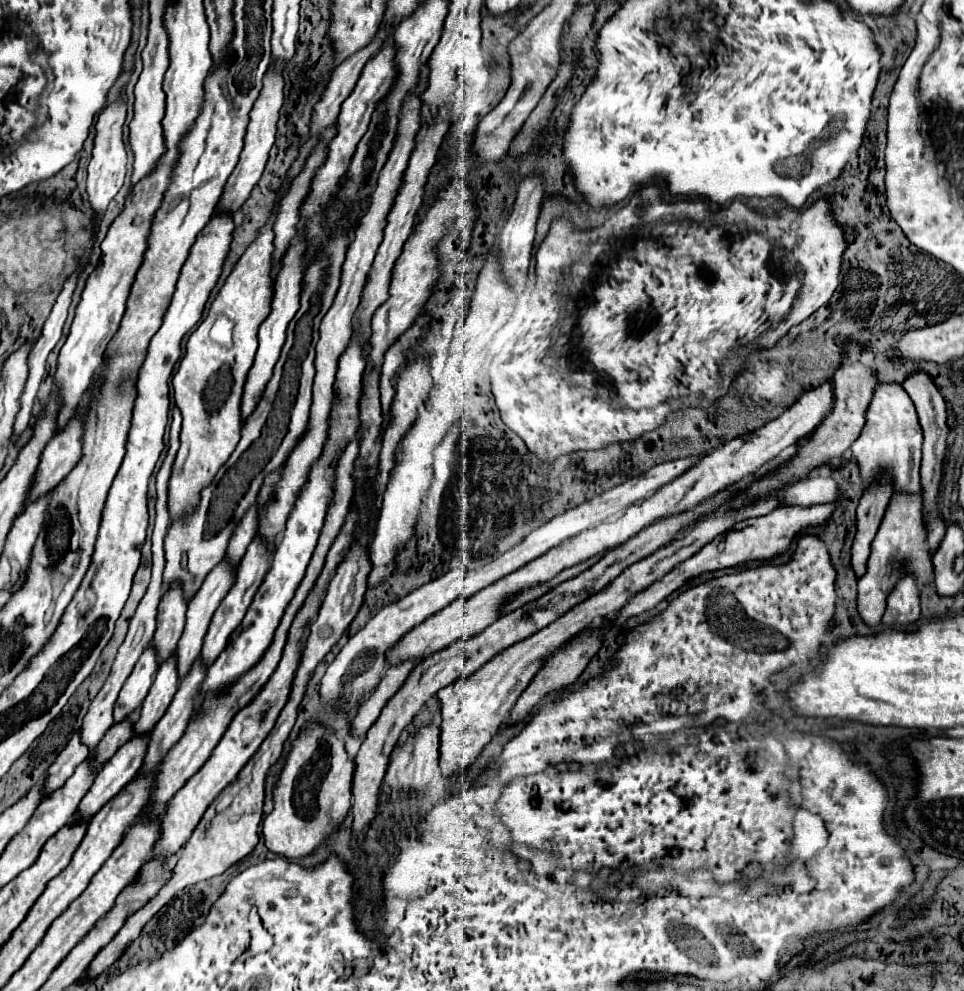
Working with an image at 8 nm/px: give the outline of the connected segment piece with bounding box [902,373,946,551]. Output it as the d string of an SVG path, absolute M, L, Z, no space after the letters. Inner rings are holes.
M910 373L904 381L902 381L904 391L908 393L908 397L914 401L918 419L920 419L920 427L924 431L924 447L922 447L922 487L924 487L924 517L928 517L928 527L930 527L930 535L928 535L928 545L930 551L936 551L938 543L942 541L942 535L946 533L946 523L944 519L938 515L936 511L936 497L938 497L938 483L942 477L942 457L944 457L944 445L946 445L946 423L944 423L944 397L940 395L940 391L936 389L932 377L928 373Z

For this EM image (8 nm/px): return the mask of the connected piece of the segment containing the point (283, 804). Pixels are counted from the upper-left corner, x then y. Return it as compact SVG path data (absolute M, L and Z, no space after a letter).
M310 725L294 741L288 761L274 789L274 811L262 823L266 847L286 859L310 855L348 815L352 805L352 773L344 741L330 729Z

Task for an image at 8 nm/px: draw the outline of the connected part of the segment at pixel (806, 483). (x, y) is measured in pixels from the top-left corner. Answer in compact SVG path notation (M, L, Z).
M812 475L800 483L790 485L784 491L784 505L810 505L810 503L830 503L838 499L836 481L828 475Z

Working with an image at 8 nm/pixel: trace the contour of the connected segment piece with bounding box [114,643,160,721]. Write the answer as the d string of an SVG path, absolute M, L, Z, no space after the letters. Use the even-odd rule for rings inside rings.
M150 643L142 657L138 659L138 663L134 665L134 671L130 673L130 677L126 679L120 695L118 695L118 701L116 701L116 707L114 707L114 721L122 719L122 715L130 715L130 711L136 711L142 701L146 699L148 691L150 691L150 685L152 685L152 679L158 671L158 651L156 647Z

